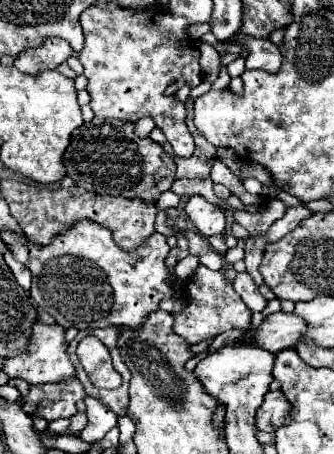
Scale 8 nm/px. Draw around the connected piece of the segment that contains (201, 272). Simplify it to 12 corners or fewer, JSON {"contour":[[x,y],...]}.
{"contour":[[225,269],[185,281],[173,331],[195,345],[251,325]]}

